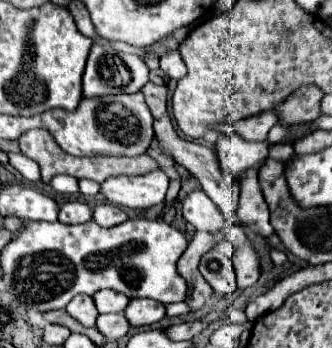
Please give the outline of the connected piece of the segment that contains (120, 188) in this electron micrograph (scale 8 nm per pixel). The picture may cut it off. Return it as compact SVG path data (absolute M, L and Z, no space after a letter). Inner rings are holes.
M163 170L143 176L111 176L101 184L101 194L115 206L151 208L163 204L169 178Z

